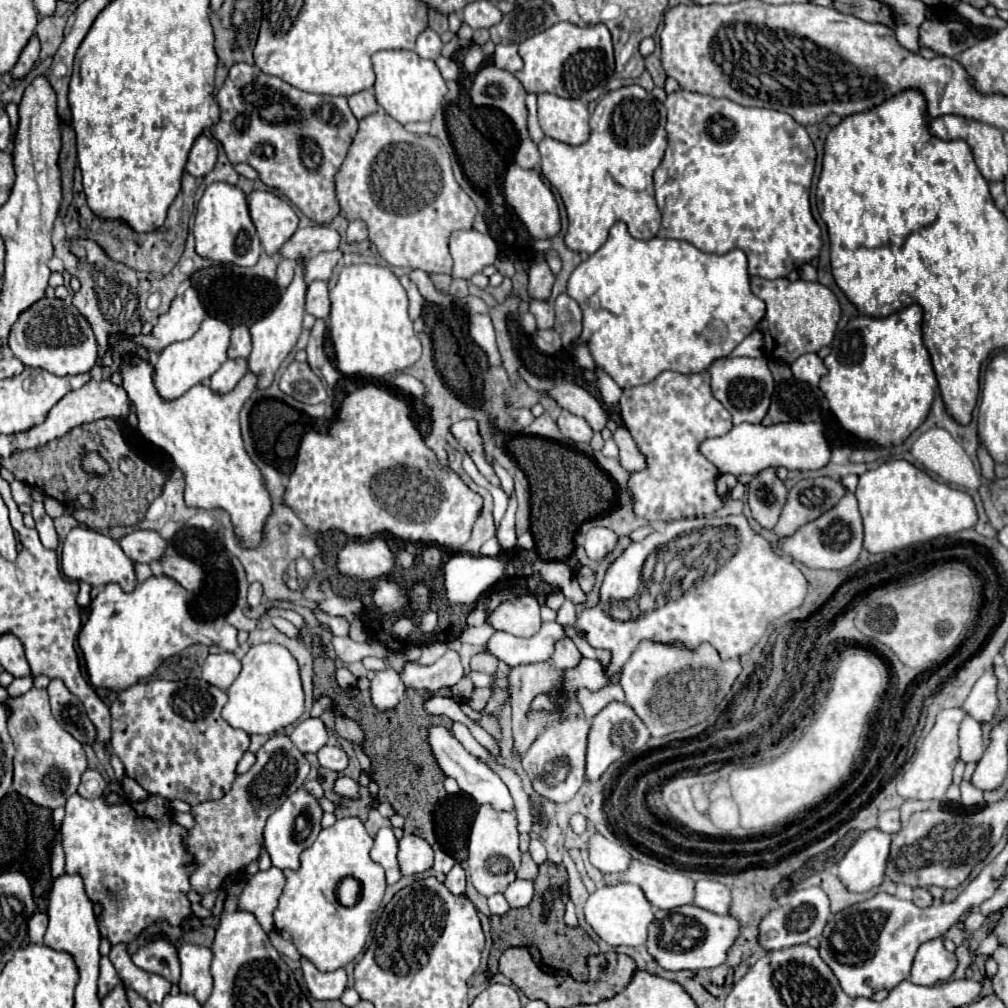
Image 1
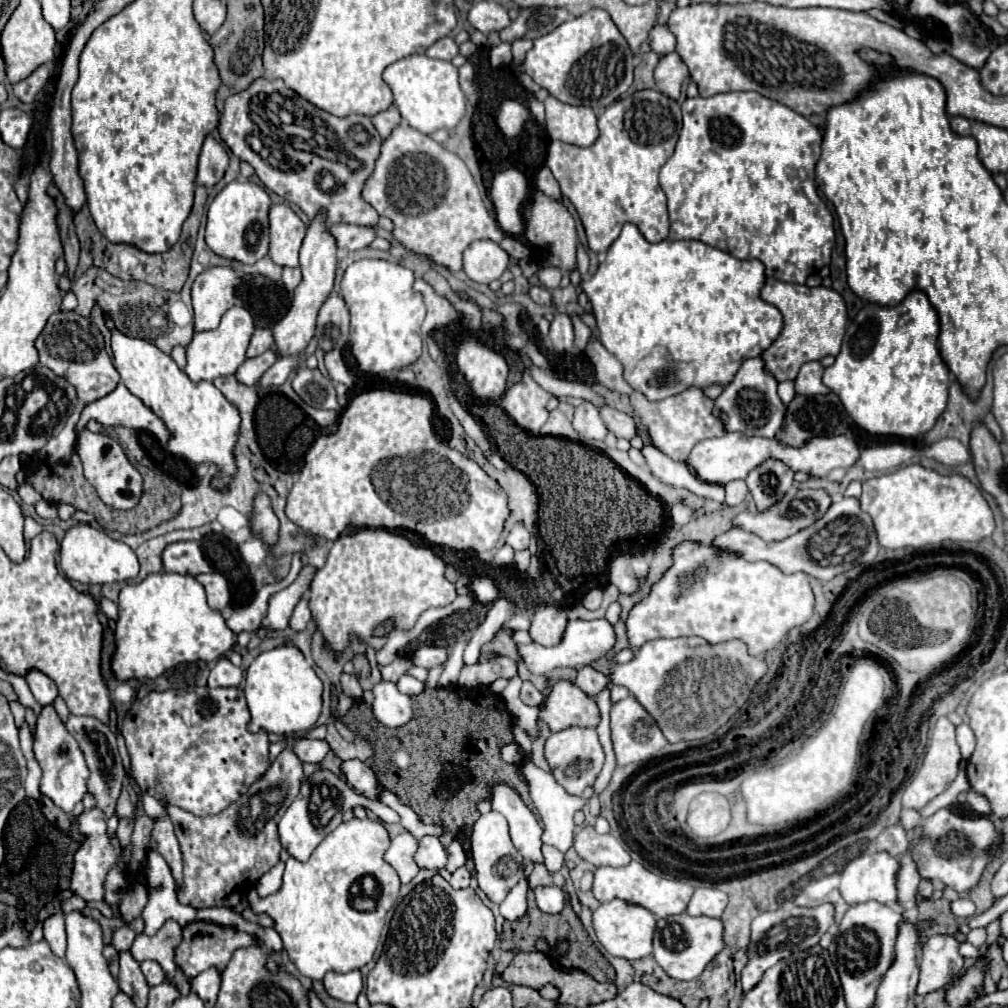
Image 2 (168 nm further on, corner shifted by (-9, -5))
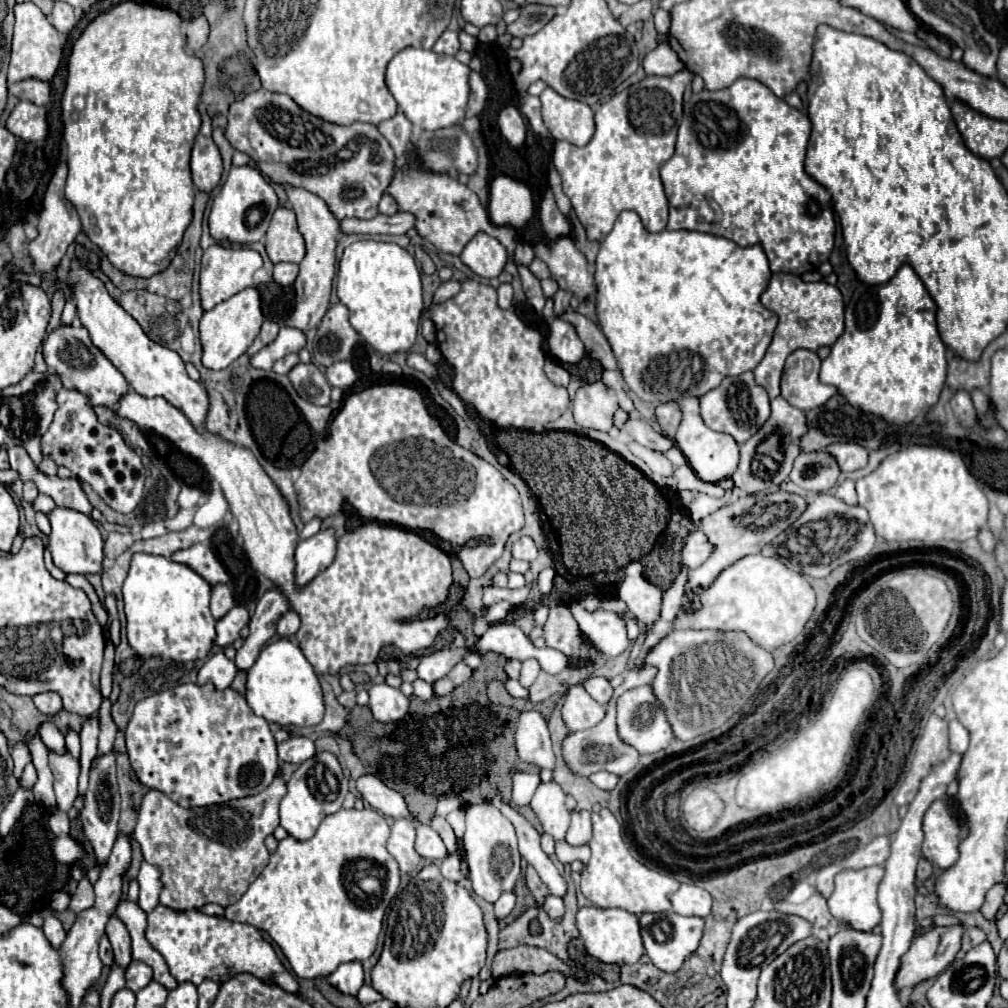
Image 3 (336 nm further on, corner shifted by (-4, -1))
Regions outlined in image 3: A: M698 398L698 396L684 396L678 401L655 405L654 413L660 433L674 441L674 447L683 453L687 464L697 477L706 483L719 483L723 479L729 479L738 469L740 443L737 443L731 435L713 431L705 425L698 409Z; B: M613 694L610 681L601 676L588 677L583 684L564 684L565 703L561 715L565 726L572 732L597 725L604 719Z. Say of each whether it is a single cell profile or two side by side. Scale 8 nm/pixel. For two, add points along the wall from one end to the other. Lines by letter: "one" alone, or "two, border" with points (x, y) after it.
A: two, border (676, 401), (679, 403), (681, 418), (672, 439)
B: two, border (582, 684), (593, 697), (605, 707)

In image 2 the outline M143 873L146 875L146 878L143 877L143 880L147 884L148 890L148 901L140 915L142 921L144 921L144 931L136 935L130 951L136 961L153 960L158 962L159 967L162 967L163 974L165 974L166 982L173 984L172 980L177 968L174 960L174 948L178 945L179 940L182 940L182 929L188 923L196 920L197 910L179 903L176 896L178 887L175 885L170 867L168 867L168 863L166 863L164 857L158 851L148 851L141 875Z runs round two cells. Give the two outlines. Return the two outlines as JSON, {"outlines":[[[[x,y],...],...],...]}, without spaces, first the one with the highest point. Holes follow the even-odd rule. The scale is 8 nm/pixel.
{"outlines":[[[[148,851],[141,875],[143,873],[148,890],[148,901],[140,915],[144,921],[143,933],[155,936],[167,919],[177,920],[183,928],[196,920],[197,910],[179,903],[176,896],[178,887],[170,867],[158,851]]],[[[167,919],[155,936],[146,933],[136,935],[130,951],[136,961],[144,962],[153,960],[159,963],[165,974],[166,982],[173,984],[177,965],[174,960],[174,948],[182,940],[181,924],[175,919]]]]}

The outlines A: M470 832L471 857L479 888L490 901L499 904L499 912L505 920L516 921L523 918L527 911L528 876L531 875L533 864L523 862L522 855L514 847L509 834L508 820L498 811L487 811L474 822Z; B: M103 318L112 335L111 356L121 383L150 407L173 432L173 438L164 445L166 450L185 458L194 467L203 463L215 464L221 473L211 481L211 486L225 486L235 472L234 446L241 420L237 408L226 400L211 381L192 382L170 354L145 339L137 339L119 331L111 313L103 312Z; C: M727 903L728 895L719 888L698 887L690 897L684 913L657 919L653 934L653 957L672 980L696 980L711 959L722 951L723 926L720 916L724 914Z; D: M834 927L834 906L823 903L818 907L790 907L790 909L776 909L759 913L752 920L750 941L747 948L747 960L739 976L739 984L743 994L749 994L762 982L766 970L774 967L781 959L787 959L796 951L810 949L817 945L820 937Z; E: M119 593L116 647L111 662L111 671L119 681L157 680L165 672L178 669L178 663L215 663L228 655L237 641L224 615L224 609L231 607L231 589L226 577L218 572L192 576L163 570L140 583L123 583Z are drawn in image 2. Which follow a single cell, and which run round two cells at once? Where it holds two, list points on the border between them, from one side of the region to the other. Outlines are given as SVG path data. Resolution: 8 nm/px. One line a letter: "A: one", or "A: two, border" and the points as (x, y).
A: two, border (526, 863), (522, 876), (499, 904)
B: one
C: two, border (684, 912), (691, 915), (705, 914), (719, 918)
D: one
E: two, border (196, 576), (195, 578), (204, 589), (206, 602), (223, 614)

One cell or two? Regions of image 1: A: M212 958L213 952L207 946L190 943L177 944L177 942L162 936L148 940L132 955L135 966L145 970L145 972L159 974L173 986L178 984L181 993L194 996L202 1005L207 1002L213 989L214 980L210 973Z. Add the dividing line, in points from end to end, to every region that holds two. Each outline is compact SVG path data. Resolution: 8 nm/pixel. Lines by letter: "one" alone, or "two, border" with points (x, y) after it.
A: two, border (179, 944), (177, 947), (178, 959), (180, 961), (178, 985)

